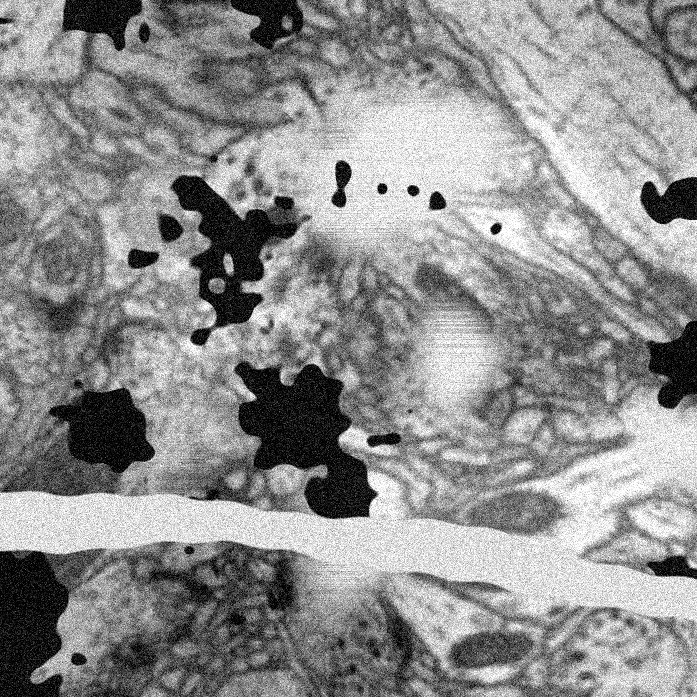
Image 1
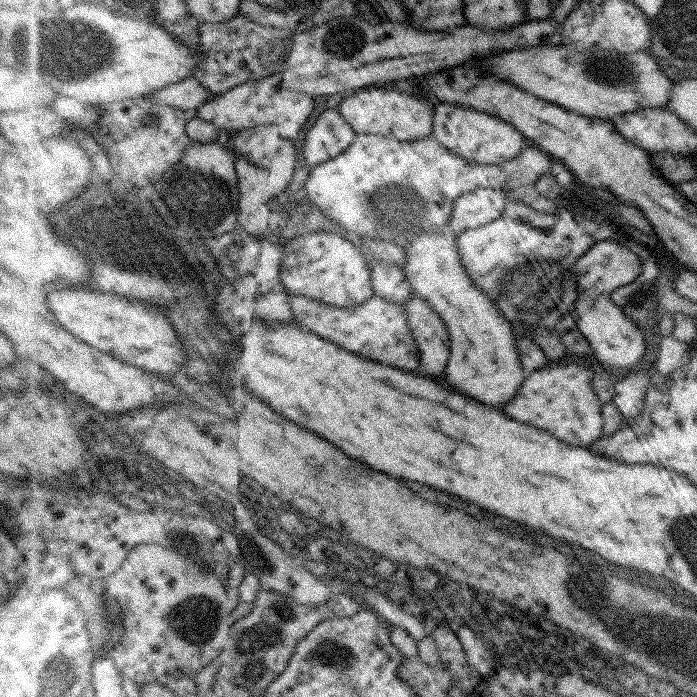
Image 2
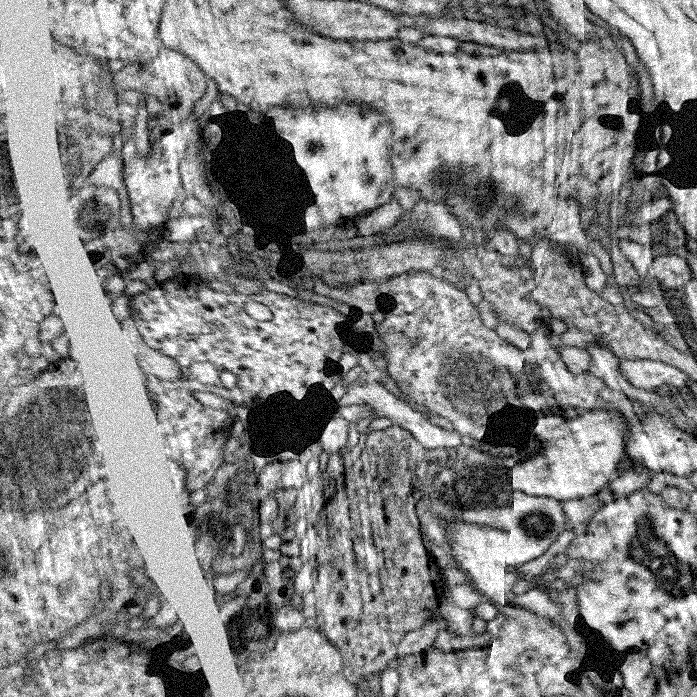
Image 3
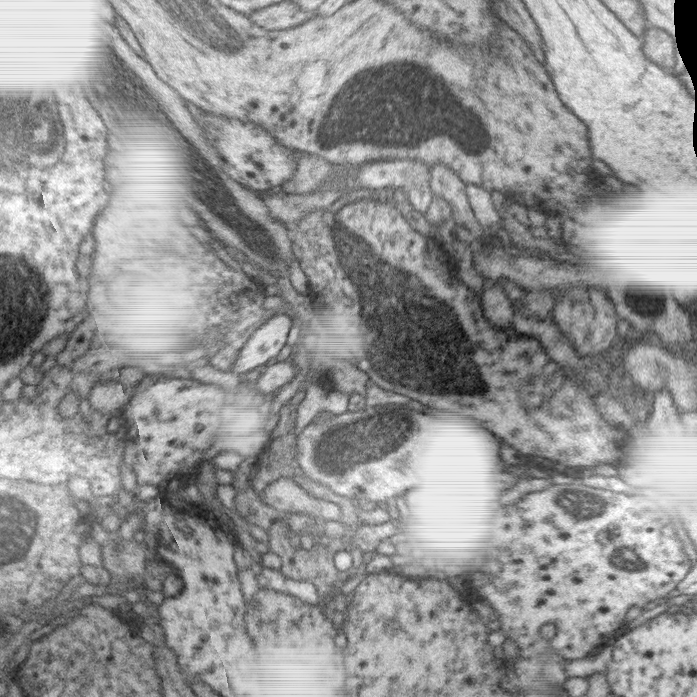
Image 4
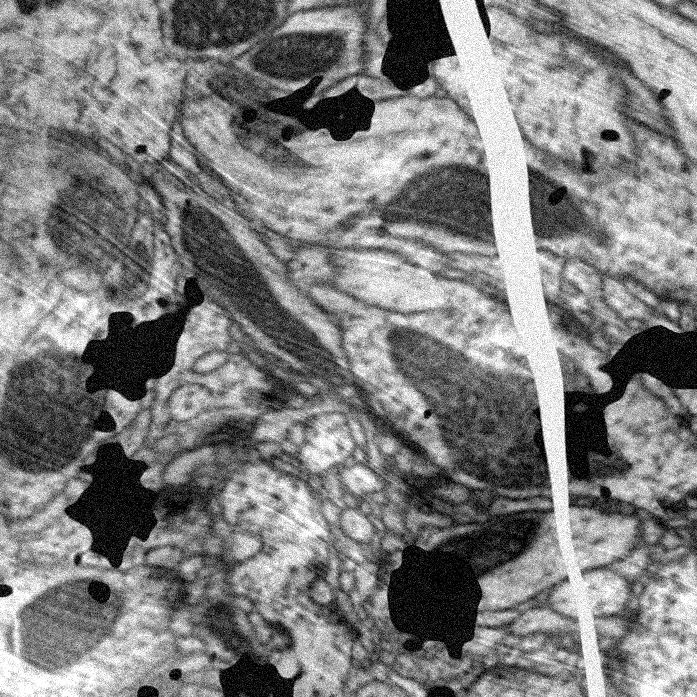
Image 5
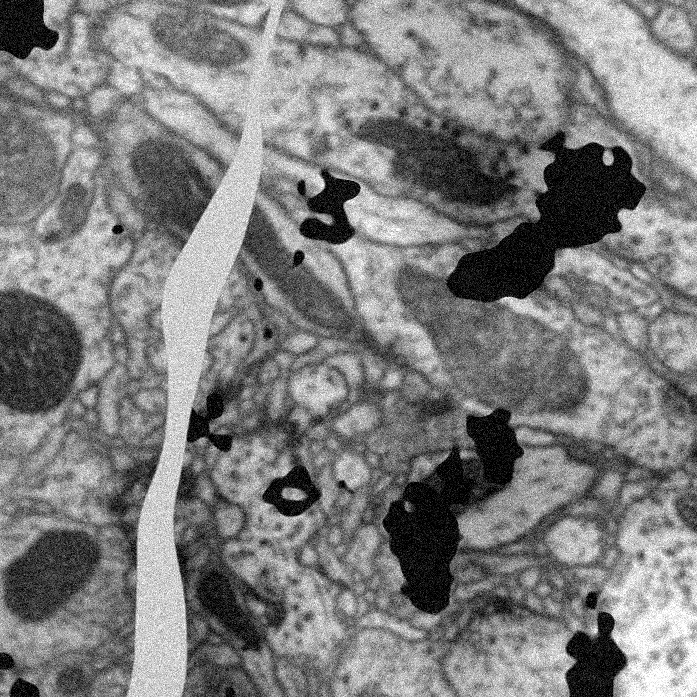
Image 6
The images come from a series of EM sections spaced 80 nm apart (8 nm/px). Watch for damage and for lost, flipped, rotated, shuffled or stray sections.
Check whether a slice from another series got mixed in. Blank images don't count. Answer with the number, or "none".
2

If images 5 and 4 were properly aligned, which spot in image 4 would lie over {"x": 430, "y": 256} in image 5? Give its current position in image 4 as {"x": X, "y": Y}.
{"x": 363, "y": 174}

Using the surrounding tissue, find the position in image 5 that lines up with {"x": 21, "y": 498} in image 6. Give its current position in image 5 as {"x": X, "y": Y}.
{"x": 30, "y": 550}

